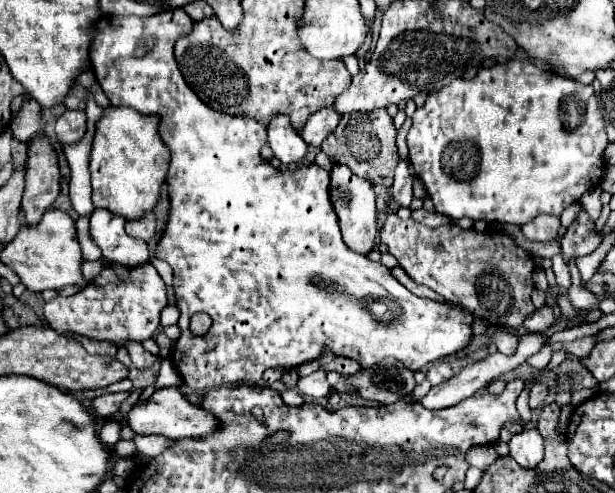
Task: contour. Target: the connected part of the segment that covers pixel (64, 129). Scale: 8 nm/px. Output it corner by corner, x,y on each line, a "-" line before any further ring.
64,111
56,121
56,135
62,145
72,145
86,133
86,113
84,111

